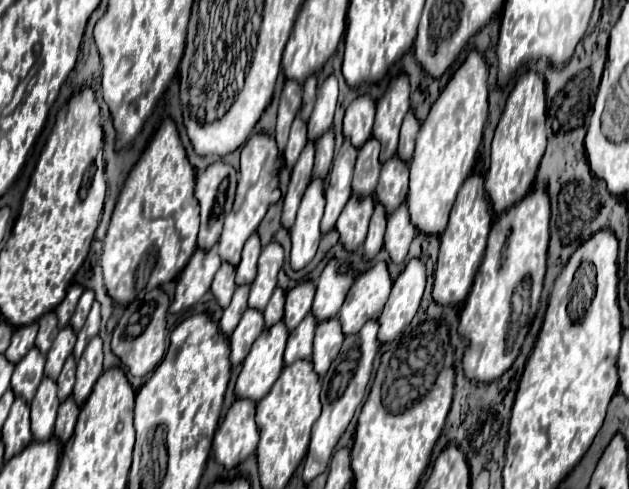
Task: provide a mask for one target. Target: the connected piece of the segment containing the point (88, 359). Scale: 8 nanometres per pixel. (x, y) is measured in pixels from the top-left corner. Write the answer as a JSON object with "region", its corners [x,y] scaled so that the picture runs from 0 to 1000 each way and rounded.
{"region":[[[151,687],[138,703],[129,736],[122,740],[122,781],[116,793],[116,814],[126,830],[132,830],[132,822],[141,814],[161,765],[164,765],[164,716],[161,716],[161,691]]]}

